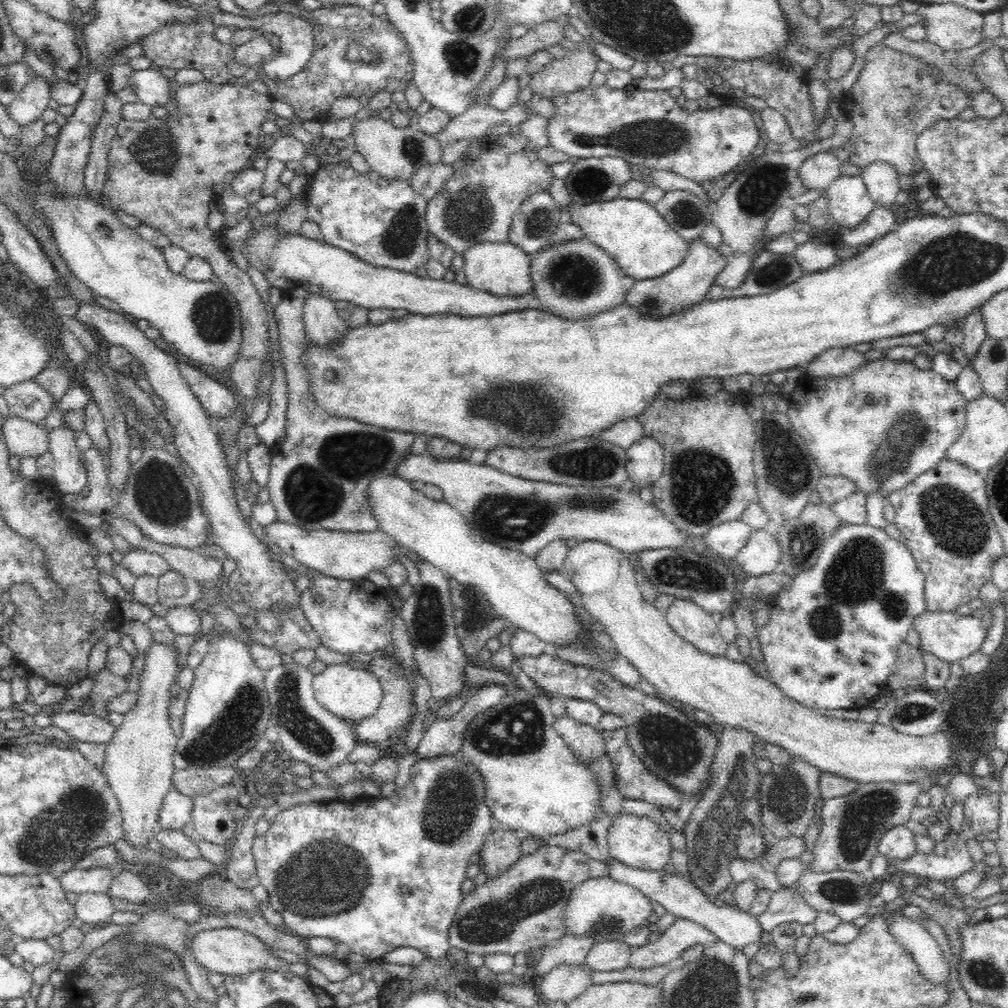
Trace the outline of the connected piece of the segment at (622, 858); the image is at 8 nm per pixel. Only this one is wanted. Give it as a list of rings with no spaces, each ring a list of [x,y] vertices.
[[[618,814],[608,828],[606,839],[610,857],[630,867],[659,871],[670,862],[672,846],[667,829],[652,821],[650,817]]]

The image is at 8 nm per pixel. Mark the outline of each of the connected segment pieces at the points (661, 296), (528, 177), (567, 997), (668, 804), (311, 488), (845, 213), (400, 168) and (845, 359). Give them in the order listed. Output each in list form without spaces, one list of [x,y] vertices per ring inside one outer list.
[[[701,239],[688,241],[688,256],[684,262],[658,278],[635,281],[633,288],[628,292],[625,302],[630,307],[646,316],[664,318],[670,314],[678,314],[694,304],[707,300],[708,292],[714,284],[714,278],[726,266],[726,258],[720,255],[717,249],[708,247]]]
[[[489,131],[485,136],[480,136],[452,166],[452,176],[444,186],[444,190],[436,198],[426,202],[425,217],[429,234],[461,255],[480,242],[494,244],[508,242],[508,230],[520,205],[531,194],[548,189],[554,177],[551,166],[546,166],[539,160],[538,154],[530,149],[528,140],[525,140],[521,134],[512,136],[509,132],[494,137]]]
[[[584,963],[580,966],[562,964],[536,980],[534,986],[540,1000],[570,1002],[593,986],[593,972]]]
[[[626,729],[601,730],[601,735],[605,740],[605,754],[610,757],[613,764],[617,791],[624,799],[642,800],[642,802],[648,802],[648,804],[656,804],[662,811],[668,808],[674,811],[678,809],[683,795],[679,790],[670,788],[666,782],[648,771],[647,766],[635,755],[635,752],[629,745]]]
[[[296,288],[283,293],[282,300],[274,308],[278,324],[279,362],[284,369],[287,386],[287,413],[284,436],[280,442],[271,444],[267,488],[270,503],[274,506],[277,521],[292,524],[308,531],[339,532],[375,532],[379,525],[373,507],[369,502],[367,490],[374,478],[397,476],[396,466],[400,460],[413,452],[412,444],[416,435],[400,431],[386,430],[348,418],[330,416],[313,401],[309,391],[308,375],[305,371],[302,355],[307,347],[305,326],[303,323],[303,306],[310,294],[304,288]]]
[[[861,175],[840,176],[825,191],[830,218],[840,228],[854,228],[864,222],[876,207]]]
[[[361,113],[358,122],[354,122],[350,132],[356,142],[356,149],[368,162],[370,171],[382,178],[403,180],[409,182],[416,170],[423,165],[438,165],[442,163],[443,145],[432,135],[424,134],[417,127],[395,127],[389,120],[377,116],[370,117]]]
[[[852,347],[828,349],[804,366],[803,370],[816,378],[838,378],[854,372],[866,362],[864,354]]]

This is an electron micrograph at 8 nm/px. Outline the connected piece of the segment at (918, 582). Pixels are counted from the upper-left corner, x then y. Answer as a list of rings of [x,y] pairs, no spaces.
[[[869,525],[841,526],[841,528],[838,528],[838,531],[832,537],[830,537],[829,540],[824,542],[824,545],[822,545],[821,554],[819,555],[818,561],[813,565],[813,568],[810,568],[808,571],[801,571],[800,573],[796,574],[796,576],[793,578],[793,583],[790,584],[786,590],[782,590],[782,592],[776,592],[776,594],[774,594],[772,597],[770,605],[774,608],[771,609],[771,617],[769,618],[770,621],[765,626],[760,626],[759,634],[757,635],[758,643],[760,643],[760,649],[762,649],[762,653],[765,658],[765,667],[771,675],[772,682],[774,682],[774,684],[776,684],[776,686],[780,688],[784,694],[786,694],[786,696],[790,697],[797,703],[803,704],[804,706],[812,709],[825,708],[828,710],[838,710],[838,708],[844,708],[844,710],[854,709],[859,711],[861,708],[872,706],[874,700],[876,700],[876,698],[878,698],[881,694],[885,693],[887,680],[892,674],[895,660],[897,659],[898,648],[902,643],[905,643],[905,638],[913,626],[914,619],[927,611],[926,601],[924,601],[924,583],[924,574],[920,573],[919,565],[916,563],[915,557],[911,551],[905,544],[898,542],[898,540],[892,538],[892,536],[888,536],[884,529],[873,528]]]

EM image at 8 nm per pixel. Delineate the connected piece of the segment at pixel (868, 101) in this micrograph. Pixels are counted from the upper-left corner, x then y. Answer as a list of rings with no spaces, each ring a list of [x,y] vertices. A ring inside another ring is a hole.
[[[882,43],[875,44],[872,48],[868,48],[864,56],[864,68],[858,80],[846,95],[846,99],[840,102],[843,107],[850,108],[850,120],[853,122],[853,129],[848,136],[848,142],[852,145],[850,163],[864,170],[869,165],[886,162],[894,167],[898,174],[914,178],[924,170],[917,154],[918,136],[938,120],[960,119],[958,114],[970,108],[970,100],[974,98],[975,94],[970,90],[949,84],[944,74],[940,72],[936,74],[933,65],[910,54],[893,50]]]

